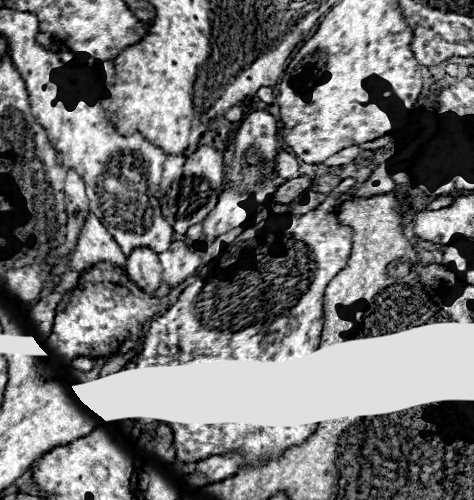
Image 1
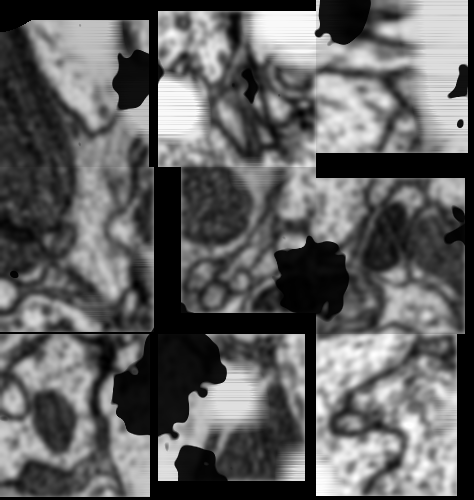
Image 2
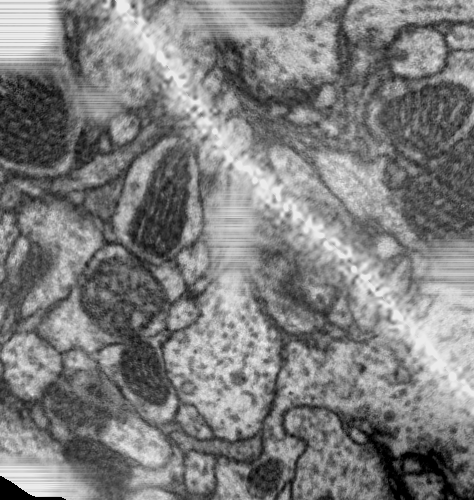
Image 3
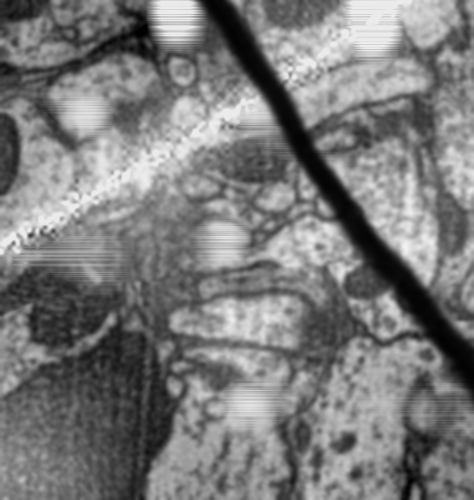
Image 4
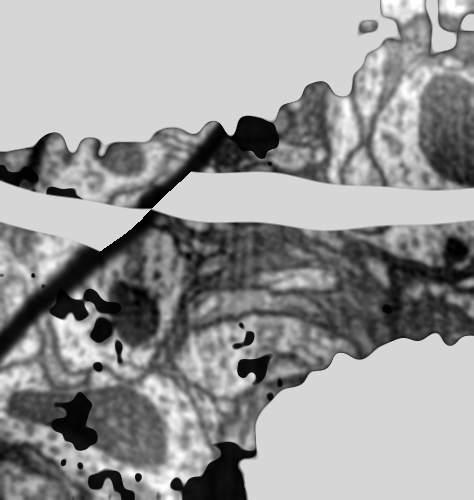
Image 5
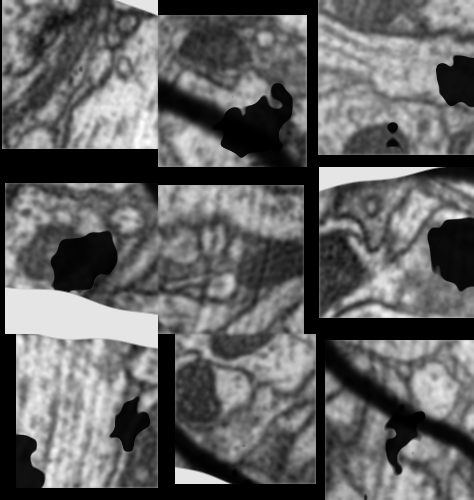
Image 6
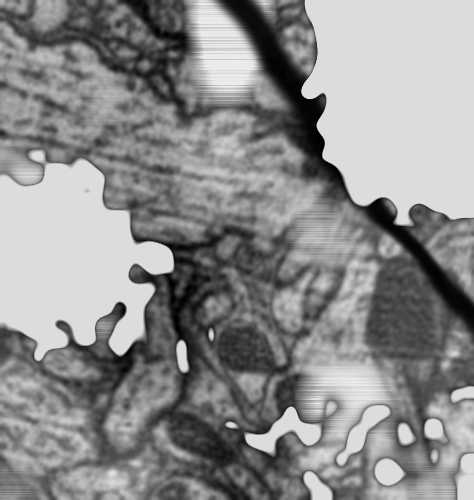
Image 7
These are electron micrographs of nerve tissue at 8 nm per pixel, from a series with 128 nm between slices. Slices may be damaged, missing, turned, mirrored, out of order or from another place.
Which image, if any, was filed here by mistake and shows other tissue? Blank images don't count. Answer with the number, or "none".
none

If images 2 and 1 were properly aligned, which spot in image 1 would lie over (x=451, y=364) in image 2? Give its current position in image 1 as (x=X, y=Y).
(x=56, y=39)

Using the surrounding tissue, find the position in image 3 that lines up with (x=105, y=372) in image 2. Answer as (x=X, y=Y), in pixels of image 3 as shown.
(x=247, y=63)

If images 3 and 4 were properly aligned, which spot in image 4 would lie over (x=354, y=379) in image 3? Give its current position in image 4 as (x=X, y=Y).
(x=350, y=414)

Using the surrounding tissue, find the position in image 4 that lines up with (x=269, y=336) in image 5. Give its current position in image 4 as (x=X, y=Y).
(x=242, y=309)

